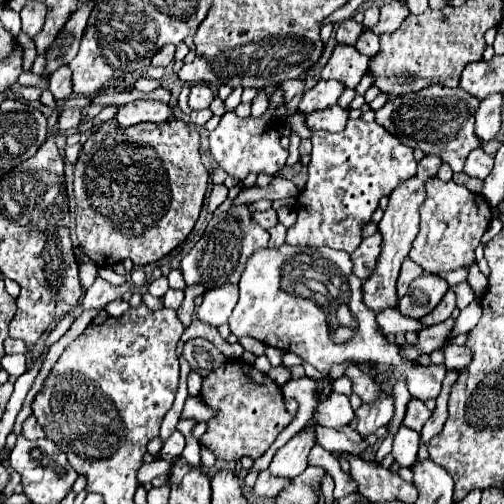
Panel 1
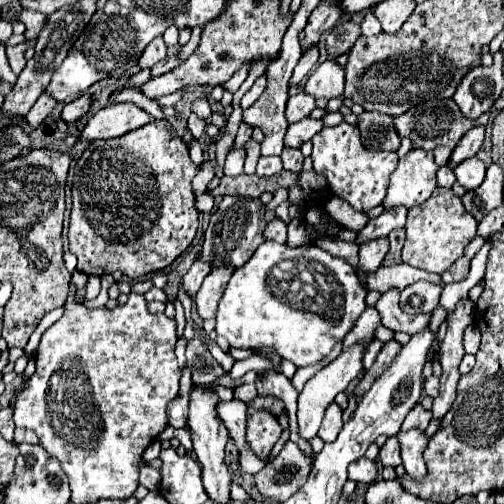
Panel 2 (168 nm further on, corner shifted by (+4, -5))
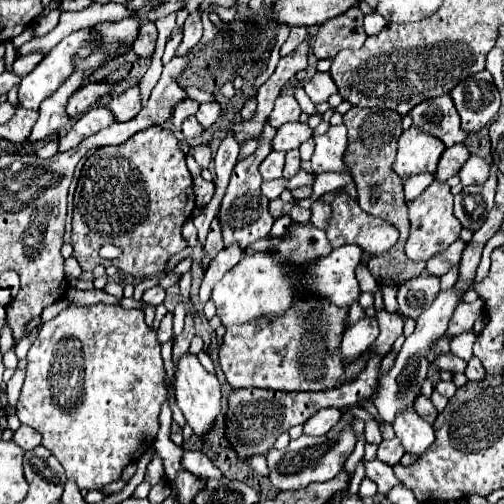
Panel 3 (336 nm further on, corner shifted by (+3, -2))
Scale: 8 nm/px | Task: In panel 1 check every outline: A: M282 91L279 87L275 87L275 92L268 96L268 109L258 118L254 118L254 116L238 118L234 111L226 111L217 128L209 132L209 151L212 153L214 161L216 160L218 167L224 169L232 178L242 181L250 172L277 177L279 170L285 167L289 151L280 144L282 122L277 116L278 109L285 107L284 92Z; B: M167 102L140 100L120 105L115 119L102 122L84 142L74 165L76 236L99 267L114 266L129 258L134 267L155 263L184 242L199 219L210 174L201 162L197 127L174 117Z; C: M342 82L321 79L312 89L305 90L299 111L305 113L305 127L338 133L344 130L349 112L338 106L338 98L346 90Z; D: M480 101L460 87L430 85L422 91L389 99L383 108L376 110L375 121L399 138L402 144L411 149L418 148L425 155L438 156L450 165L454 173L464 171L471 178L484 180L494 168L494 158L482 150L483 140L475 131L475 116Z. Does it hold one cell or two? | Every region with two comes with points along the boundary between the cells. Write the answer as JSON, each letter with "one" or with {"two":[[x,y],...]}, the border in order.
{"A":"one","B":{"two":[[174,117],[163,123],[142,122],[126,126],[120,125],[115,119]]},"C":{"two":[[337,105],[317,109],[305,115]]},"D":{"two":[[481,147],[474,148],[465,157],[463,170]]}}

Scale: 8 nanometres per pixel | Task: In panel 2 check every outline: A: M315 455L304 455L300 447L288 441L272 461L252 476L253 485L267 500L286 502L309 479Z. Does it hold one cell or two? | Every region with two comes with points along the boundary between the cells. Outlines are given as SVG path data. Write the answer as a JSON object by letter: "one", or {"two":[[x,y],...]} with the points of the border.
{"A":"one"}

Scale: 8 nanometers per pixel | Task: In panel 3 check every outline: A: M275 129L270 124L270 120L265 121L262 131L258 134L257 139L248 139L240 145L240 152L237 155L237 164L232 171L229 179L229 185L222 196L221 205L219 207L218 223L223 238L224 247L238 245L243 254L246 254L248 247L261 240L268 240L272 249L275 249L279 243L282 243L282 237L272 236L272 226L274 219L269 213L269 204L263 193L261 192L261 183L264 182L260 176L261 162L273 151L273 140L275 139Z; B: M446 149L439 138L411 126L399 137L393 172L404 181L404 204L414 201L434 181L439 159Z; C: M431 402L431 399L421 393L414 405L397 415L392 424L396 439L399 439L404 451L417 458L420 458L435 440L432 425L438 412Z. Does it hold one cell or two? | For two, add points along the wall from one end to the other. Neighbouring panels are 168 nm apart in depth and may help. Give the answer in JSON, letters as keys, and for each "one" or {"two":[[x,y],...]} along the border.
{"A":{"two":[[257,139],[257,147],[247,157],[237,162]]},"B":{"two":[[433,175],[427,173],[416,174],[403,180]]},"C":{"two":[[413,406],[414,411],[420,417],[432,424]]}}

